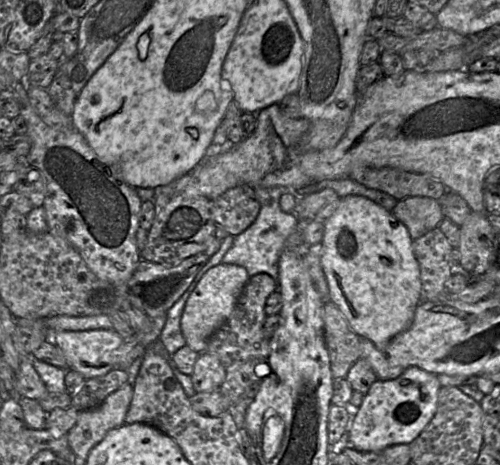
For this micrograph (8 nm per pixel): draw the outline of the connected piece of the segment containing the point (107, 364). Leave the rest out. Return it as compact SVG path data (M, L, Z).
M114 329L48 330L45 341L56 344L62 350L68 369L90 379L113 369L113 351L122 345L124 339Z

